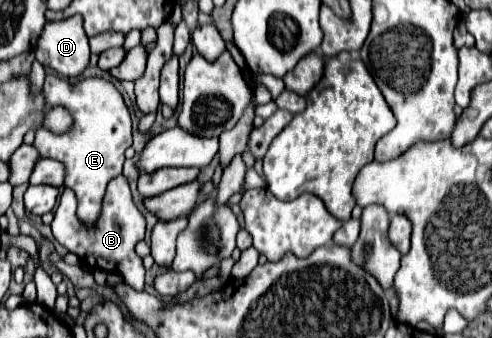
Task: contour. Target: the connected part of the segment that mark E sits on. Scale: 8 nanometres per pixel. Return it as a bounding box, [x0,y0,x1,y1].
[33,75,131,225]

